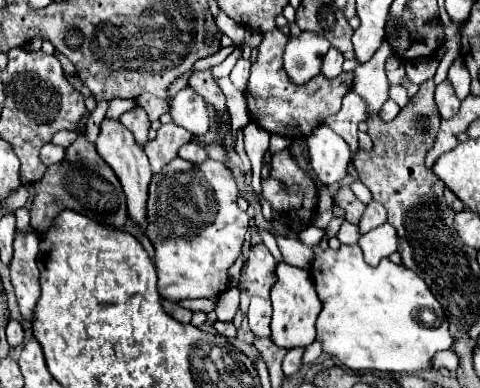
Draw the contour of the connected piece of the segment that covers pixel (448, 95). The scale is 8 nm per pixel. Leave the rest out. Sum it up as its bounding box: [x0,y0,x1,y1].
[436,80,460,120]

